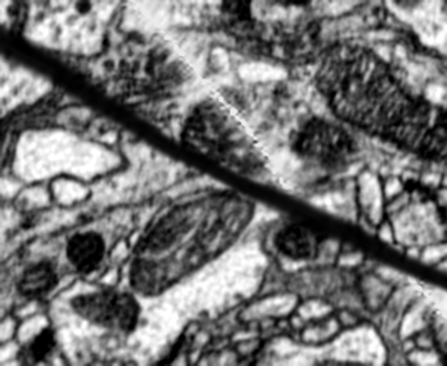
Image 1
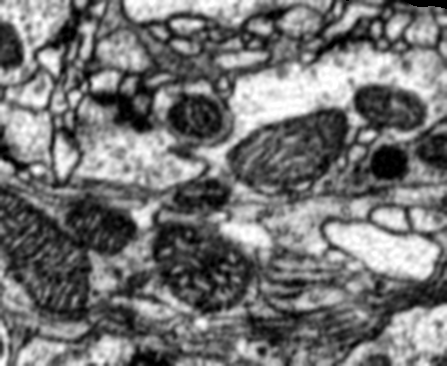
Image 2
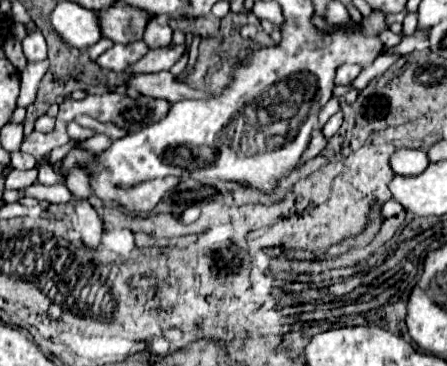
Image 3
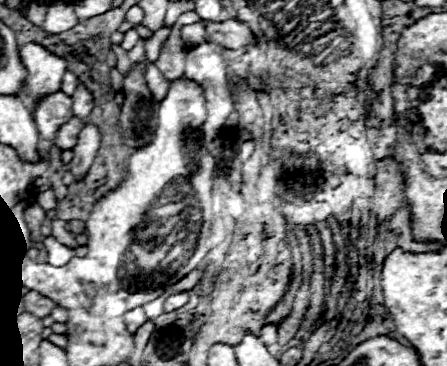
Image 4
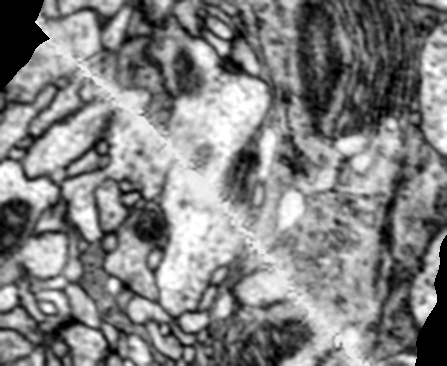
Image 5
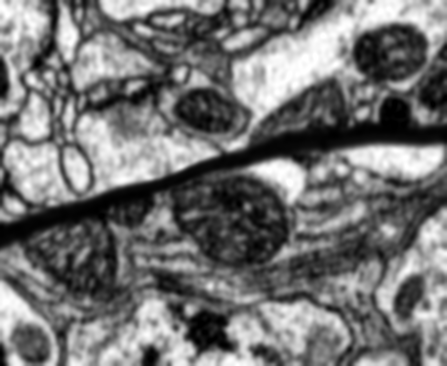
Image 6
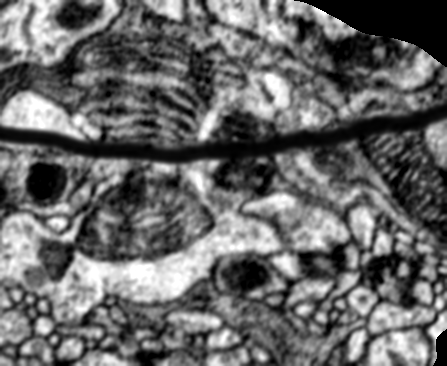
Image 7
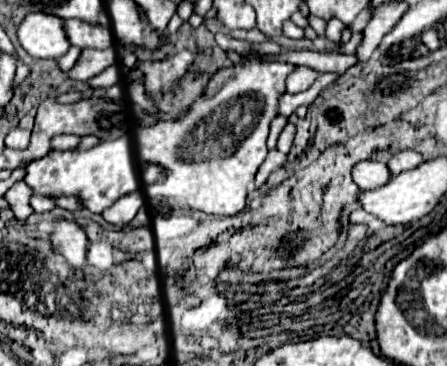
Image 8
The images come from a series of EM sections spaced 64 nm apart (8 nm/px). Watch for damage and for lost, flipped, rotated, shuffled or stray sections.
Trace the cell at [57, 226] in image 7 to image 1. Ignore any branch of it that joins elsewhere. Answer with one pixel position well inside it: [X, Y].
[109, 278]

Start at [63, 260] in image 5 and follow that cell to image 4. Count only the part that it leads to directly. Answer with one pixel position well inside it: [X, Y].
[45, 73]

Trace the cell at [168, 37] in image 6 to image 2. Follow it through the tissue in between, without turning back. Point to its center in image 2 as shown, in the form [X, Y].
[162, 32]

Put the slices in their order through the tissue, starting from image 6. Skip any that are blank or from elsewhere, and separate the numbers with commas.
6, 2, 1, 7, 4, 3, 8, 5

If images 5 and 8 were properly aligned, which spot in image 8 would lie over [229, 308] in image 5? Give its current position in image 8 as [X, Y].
[48, 229]

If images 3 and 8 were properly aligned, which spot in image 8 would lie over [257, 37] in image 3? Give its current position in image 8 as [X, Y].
[205, 51]

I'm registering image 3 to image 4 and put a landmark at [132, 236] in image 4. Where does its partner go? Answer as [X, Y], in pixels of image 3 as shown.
[263, 86]

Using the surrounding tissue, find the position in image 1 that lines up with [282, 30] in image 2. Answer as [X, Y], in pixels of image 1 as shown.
[223, 351]

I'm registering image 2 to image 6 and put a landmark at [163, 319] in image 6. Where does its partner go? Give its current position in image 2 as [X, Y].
[116, 348]

